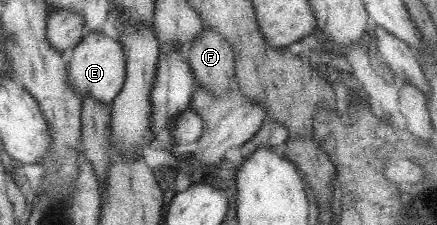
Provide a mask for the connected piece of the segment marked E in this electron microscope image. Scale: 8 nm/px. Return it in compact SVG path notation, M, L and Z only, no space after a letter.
M91 32L82 37L72 49L72 55L67 62L67 78L73 90L83 96L91 96L99 104L110 104L119 93L125 77L125 58L121 44L115 38L105 36L100 32Z

